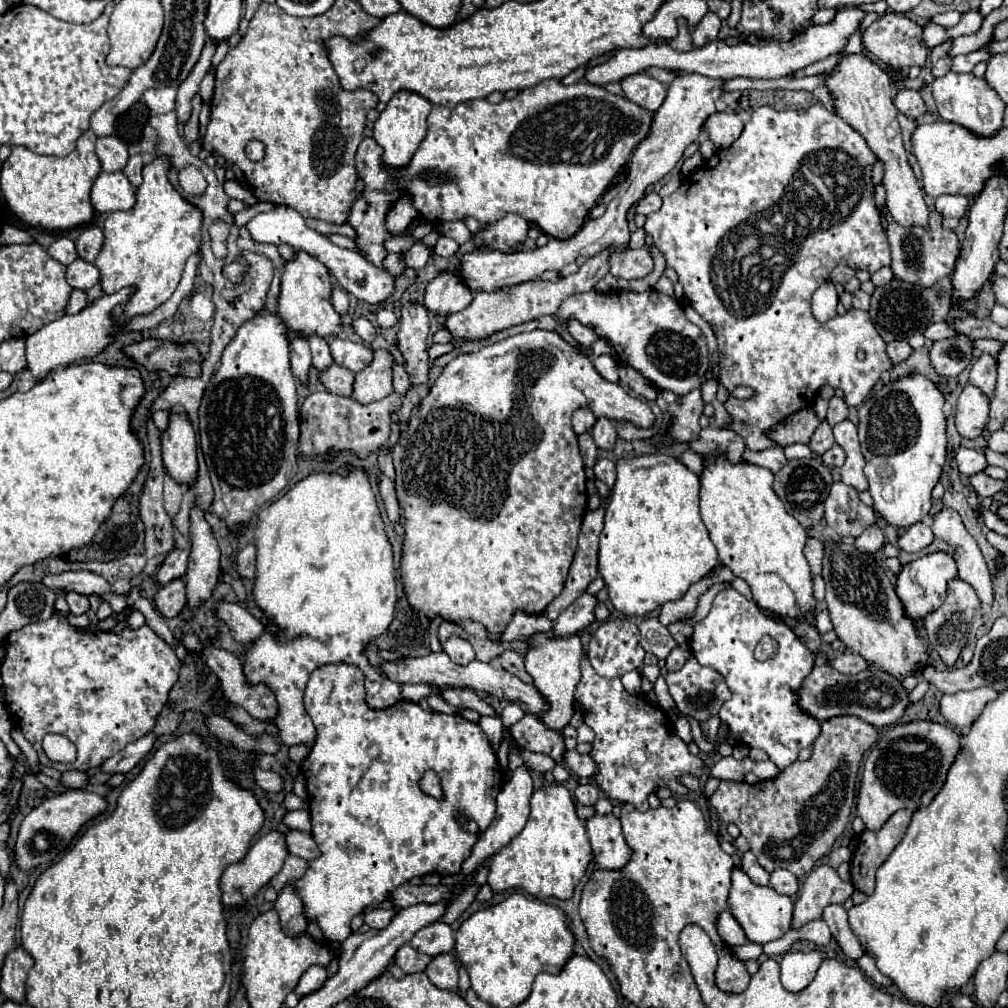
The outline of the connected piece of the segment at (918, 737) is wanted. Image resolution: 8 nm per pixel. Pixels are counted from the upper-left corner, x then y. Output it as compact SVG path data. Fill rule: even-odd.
M909 722L887 730L871 748L863 766L863 778L857 796L857 816L865 822L865 828L881 830L881 826L897 810L915 812L925 808L945 784L947 770L957 752L959 734L943 724Z

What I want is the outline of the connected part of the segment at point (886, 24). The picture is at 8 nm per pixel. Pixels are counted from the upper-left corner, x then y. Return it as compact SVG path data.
M885 12L879 20L875 20L863 34L863 46L867 48L869 54L873 54L879 62L891 66L891 68L911 68L911 66L919 66L923 68L925 66L925 60L927 60L927 46L923 42L923 28L907 18L905 14L899 14L899 12Z

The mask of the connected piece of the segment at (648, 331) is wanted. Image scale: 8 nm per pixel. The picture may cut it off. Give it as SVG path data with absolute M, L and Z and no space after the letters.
M589 290L569 296L561 304L557 316L563 322L567 322L569 318L577 318L581 324L593 328L613 346L613 350L625 364L641 372L661 390L687 394L695 388L701 388L701 384L705 382L705 374L709 370L705 336L699 326L685 318L685 312L675 298L669 298L657 290L619 290L611 294Z

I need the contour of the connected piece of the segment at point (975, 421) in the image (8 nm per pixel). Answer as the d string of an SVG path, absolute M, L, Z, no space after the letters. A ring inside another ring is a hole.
M965 386L957 400L955 424L963 438L977 438L989 422L989 396L981 394L977 386Z

